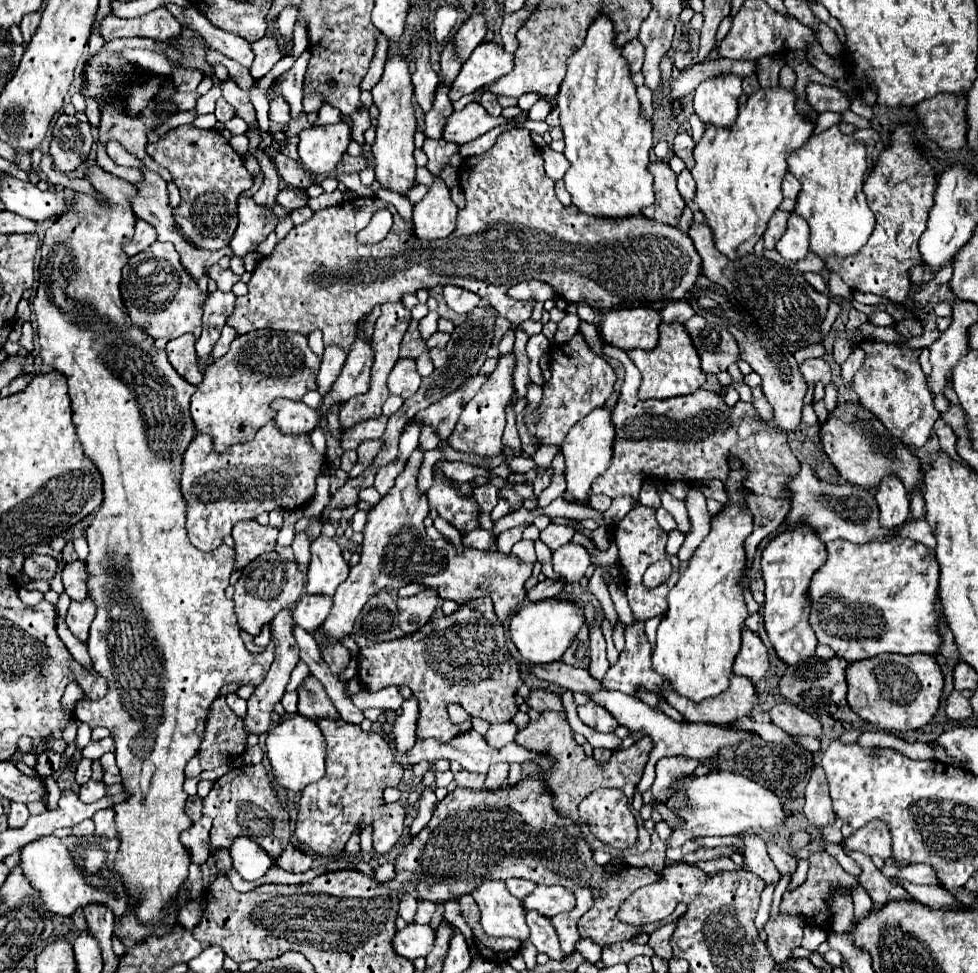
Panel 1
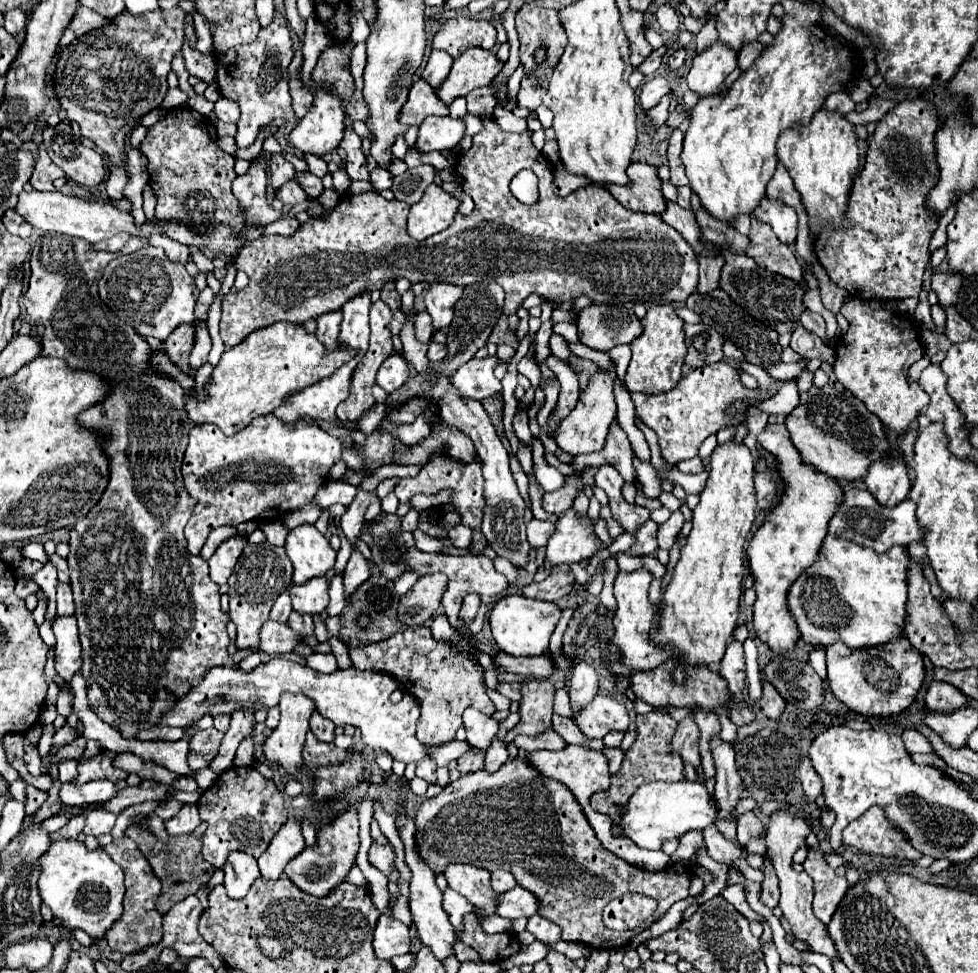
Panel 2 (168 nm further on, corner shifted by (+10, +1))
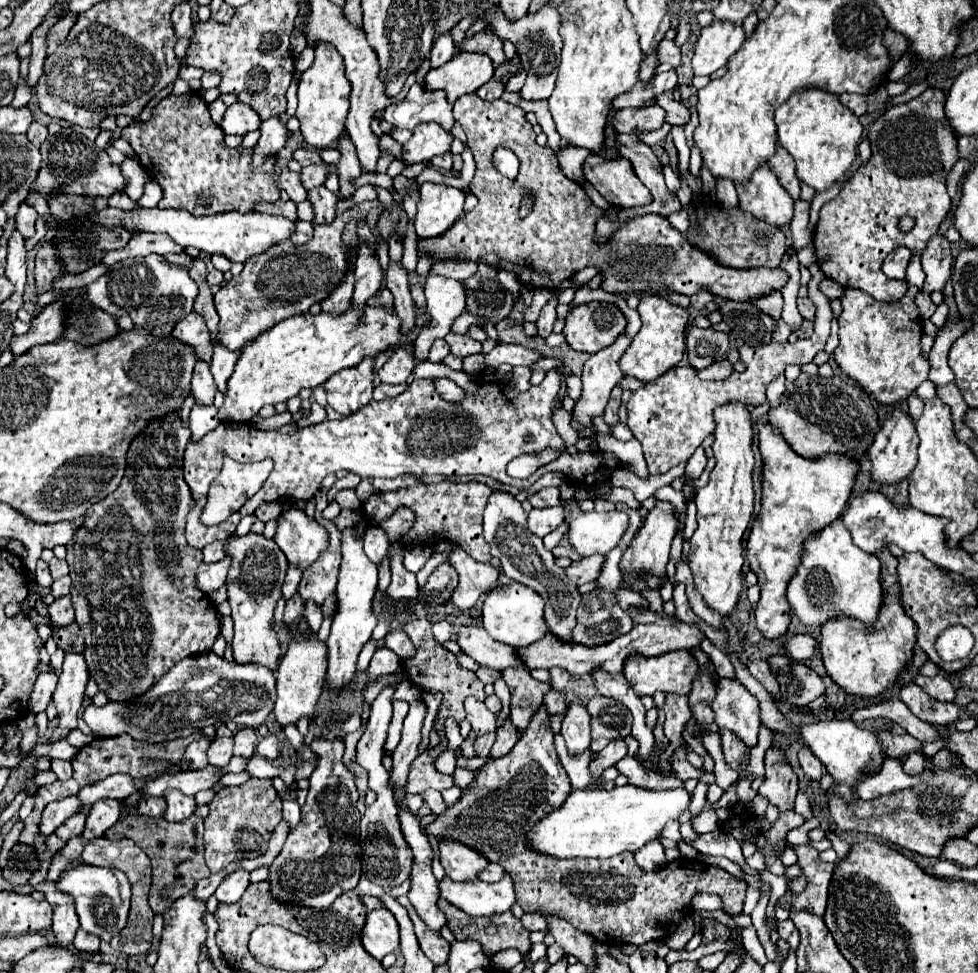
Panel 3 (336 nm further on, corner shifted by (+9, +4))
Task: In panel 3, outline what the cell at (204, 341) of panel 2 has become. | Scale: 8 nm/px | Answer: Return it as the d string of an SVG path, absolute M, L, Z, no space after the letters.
M198 360L192 376L192 396L198 406L210 406L214 402L214 394L216 394L216 384L212 380L210 368L204 360Z

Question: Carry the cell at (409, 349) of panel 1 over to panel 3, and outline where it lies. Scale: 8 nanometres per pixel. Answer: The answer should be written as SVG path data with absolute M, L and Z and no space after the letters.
M386 288L378 290L372 298L370 298L370 306L392 306L392 298L390 292Z

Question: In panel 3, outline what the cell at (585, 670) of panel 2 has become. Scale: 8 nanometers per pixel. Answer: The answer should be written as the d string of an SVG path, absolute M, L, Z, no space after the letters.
M574 700L572 706L568 708L560 732L572 756L580 756L590 746L590 718L586 708L582 708L578 700Z

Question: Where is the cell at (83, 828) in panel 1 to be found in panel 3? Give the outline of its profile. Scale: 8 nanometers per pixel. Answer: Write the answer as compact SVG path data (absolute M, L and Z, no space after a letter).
M82 812L74 814L72 818L68 818L68 820L56 830L56 836L62 838L62 840L66 840L66 842L68 842L70 838L74 838L74 836L80 836L82 830L84 830L84 820L86 820L86 814L82 814Z

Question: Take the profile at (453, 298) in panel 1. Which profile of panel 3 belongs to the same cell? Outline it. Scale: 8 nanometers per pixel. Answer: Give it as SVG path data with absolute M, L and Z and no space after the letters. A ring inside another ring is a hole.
M428 276L426 280L426 304L432 316L430 324L422 328L414 342L418 362L428 360L428 350L436 338L444 338L450 332L452 322L464 312L466 298L462 284L442 276ZM456 286L456 288L454 288Z

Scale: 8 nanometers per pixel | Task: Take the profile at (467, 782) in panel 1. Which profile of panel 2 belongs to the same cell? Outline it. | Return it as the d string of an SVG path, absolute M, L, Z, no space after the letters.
M469 751L465 753L459 761L457 761L457 769L461 775L465 773L473 773L473 771L479 771L483 769L483 759L485 759L485 753L483 751Z

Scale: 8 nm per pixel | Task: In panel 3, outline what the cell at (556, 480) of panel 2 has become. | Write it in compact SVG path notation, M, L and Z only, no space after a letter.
M568 500L564 504L568 518L568 538L580 556L610 552L628 528L628 514L620 510L582 514L578 502Z

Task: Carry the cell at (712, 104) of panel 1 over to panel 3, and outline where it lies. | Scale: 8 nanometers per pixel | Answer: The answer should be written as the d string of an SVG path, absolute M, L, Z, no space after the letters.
M714 20L710 26L702 28L702 34L694 46L692 68L698 76L710 76L722 68L730 56L734 56L744 44L742 24Z

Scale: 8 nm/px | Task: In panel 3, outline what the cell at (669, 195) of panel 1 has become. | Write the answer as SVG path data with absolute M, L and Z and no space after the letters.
M590 154L582 166L584 178L612 204L620 208L634 208L650 204L650 190L642 186L626 158L608 160Z

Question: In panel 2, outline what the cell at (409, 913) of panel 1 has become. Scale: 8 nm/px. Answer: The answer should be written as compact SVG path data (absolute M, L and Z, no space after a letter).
M303 820L302 834L303 834L306 846L313 848L316 843L316 831L309 820Z

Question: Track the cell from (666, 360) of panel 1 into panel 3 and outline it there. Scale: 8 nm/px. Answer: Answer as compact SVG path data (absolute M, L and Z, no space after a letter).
M644 296L638 304L638 312L642 318L640 332L632 338L632 344L620 358L620 368L626 376L634 376L642 382L656 380L670 368L674 368L684 356L684 328L688 324L688 310L672 304L662 296Z

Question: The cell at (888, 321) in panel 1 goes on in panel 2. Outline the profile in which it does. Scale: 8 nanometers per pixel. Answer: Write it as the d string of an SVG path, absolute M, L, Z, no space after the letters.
M853 299L841 307L841 315L849 321L849 331L841 335L841 343L835 351L837 361L833 365L833 373L837 381L853 391L883 425L899 435L905 433L929 405L929 395L907 375L907 369L925 355L919 329L909 325L913 319L905 319L883 309L881 301Z

